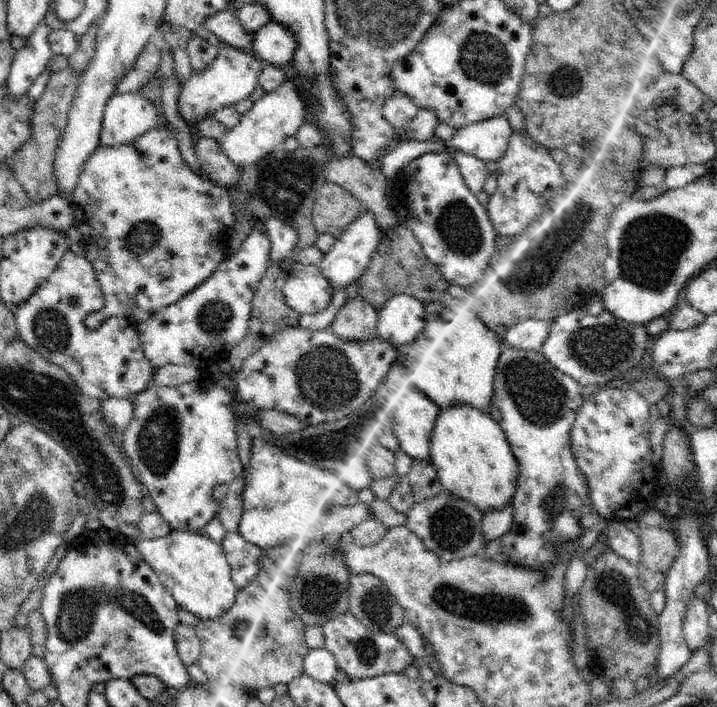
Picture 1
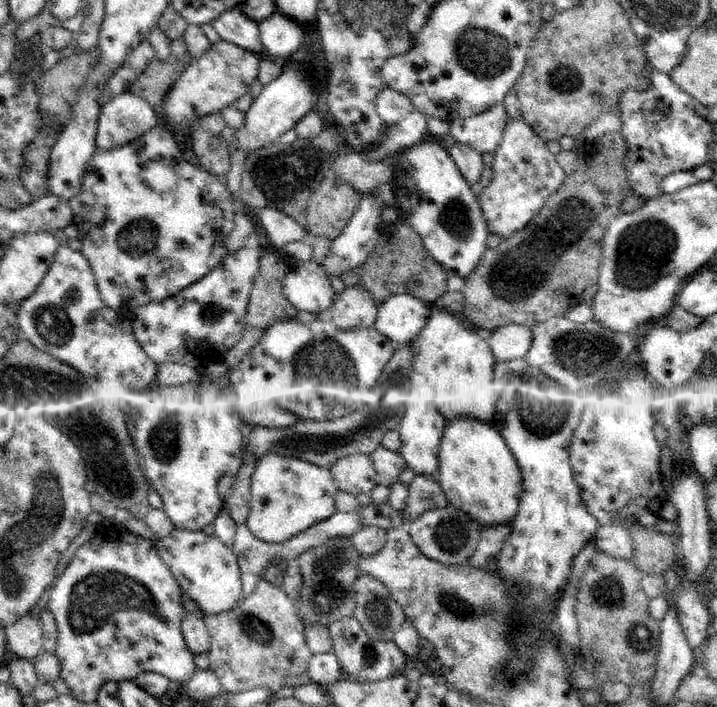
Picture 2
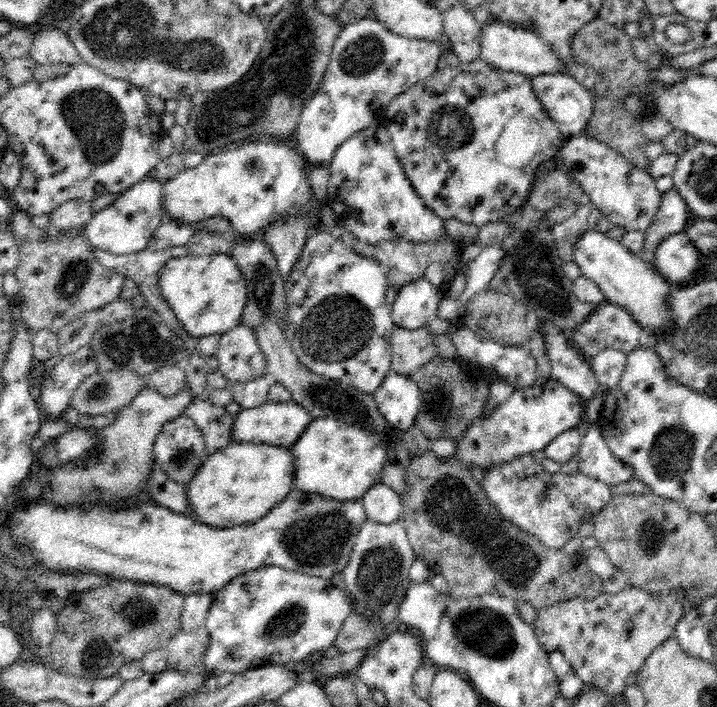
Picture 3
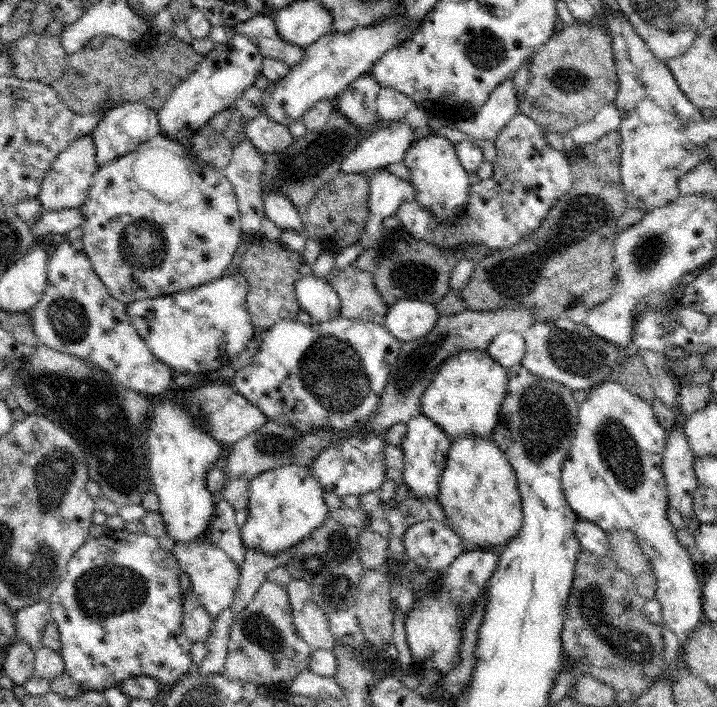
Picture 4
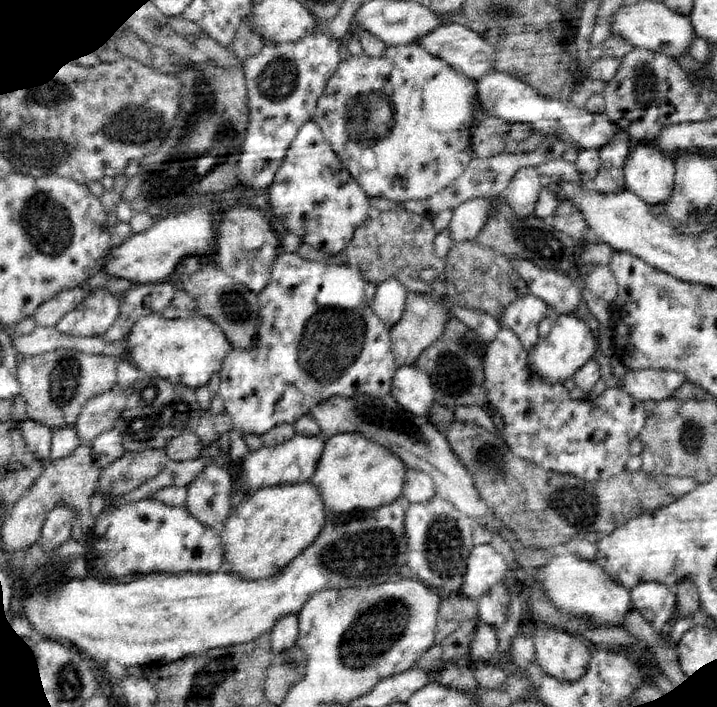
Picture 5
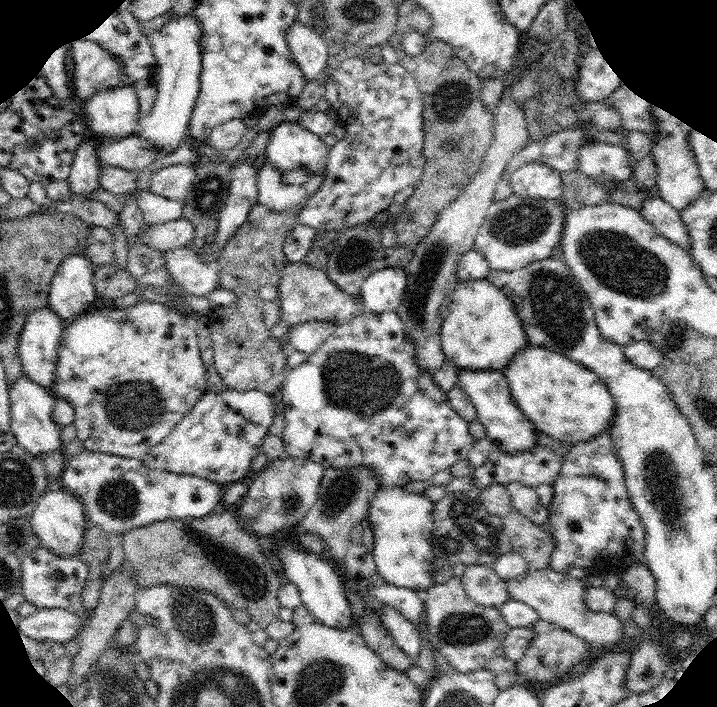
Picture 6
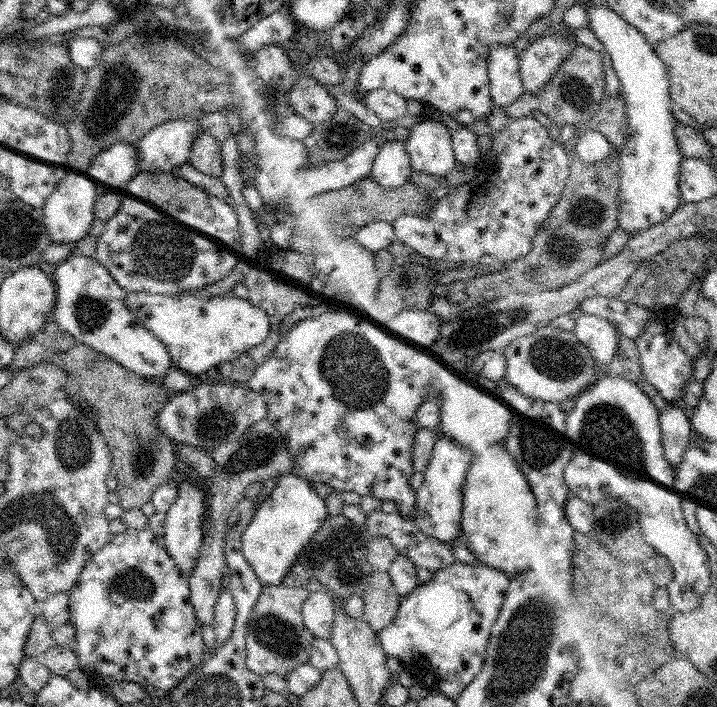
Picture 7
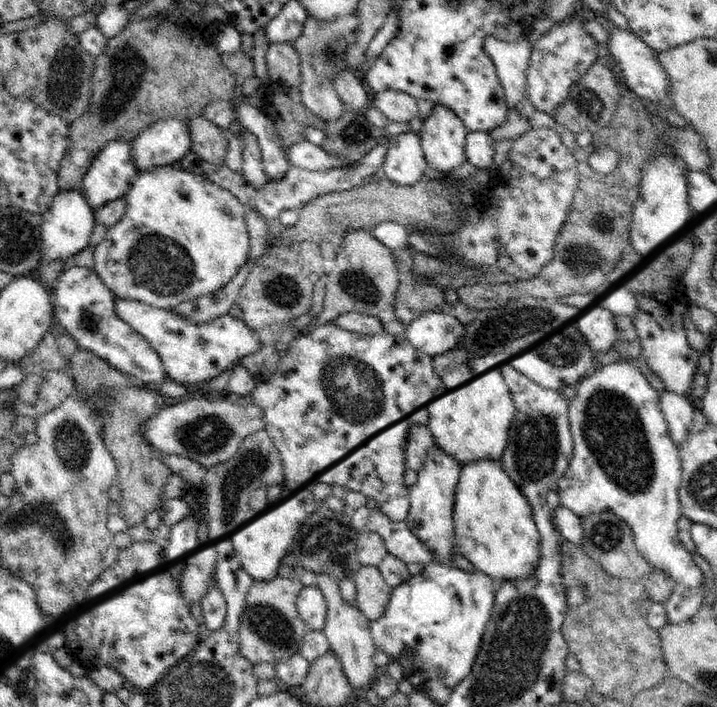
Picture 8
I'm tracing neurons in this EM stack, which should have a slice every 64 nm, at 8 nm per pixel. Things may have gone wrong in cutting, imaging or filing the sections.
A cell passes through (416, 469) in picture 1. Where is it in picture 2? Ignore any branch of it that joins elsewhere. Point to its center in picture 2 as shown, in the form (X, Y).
(425, 493)

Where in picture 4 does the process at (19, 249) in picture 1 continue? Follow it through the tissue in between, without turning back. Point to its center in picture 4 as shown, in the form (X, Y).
(20, 289)

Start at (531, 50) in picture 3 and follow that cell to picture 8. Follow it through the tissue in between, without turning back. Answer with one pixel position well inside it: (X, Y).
(67, 229)

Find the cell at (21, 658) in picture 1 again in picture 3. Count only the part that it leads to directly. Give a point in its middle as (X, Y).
(50, 45)

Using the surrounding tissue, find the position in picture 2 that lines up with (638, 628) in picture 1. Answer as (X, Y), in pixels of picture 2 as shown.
(640, 632)

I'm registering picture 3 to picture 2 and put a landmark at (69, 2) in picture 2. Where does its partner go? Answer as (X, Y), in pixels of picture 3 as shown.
(682, 38)

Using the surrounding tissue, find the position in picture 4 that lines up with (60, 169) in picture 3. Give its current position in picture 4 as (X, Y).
(147, 633)

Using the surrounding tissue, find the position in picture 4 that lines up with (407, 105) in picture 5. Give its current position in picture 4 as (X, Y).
(150, 209)

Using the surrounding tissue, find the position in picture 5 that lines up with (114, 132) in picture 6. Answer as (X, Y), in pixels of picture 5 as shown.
(636, 175)

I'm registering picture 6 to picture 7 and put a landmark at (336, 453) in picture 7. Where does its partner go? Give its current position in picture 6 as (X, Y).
(400, 453)

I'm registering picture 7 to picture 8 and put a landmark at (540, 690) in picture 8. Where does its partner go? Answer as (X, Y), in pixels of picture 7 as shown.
(549, 690)

